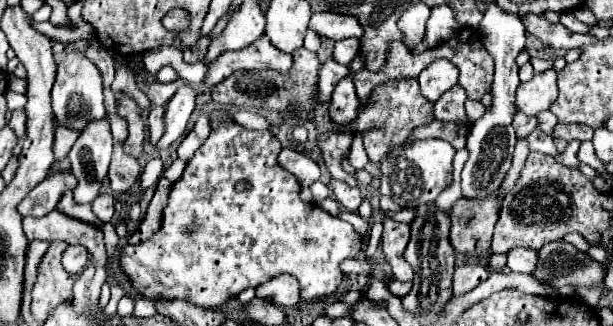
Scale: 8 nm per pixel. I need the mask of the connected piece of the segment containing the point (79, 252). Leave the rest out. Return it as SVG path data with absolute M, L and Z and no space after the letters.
M69 246L65 252L63 252L63 268L71 274L71 276L77 276L89 262L89 252L87 248L83 246Z

